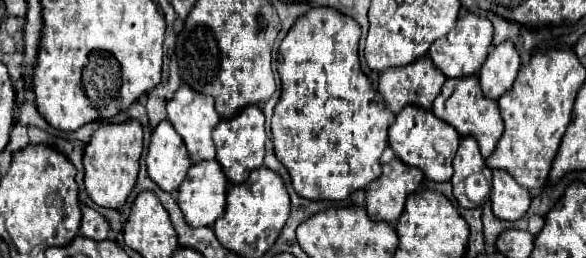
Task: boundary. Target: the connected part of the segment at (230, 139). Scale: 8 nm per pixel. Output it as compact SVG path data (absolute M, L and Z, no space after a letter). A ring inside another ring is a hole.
M251 104L241 108L241 112L237 112L231 118L223 118L217 128L213 130L213 142L217 148L217 156L215 160L221 164L225 176L229 176L229 180L233 184L241 184L251 170L263 166L263 156L265 156L265 116L261 112L259 106Z

